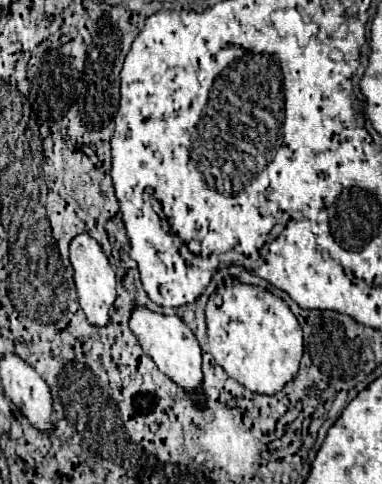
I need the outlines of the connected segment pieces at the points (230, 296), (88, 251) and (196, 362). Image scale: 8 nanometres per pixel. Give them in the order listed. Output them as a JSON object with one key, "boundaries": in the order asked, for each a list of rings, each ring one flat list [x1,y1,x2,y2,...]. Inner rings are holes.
{"boundaries":[[[226,276,206,302,206,330,214,360,228,376,252,392,272,396,298,372,304,350,302,326,290,312,288,304,266,288]],[[86,232,78,234,70,242,70,262,72,262,72,268,74,268,78,302,80,302,82,310,86,312,88,322,98,324,98,326,108,324,110,322,110,308,116,300,116,274,114,274,108,258,106,258,106,254,102,252,100,244]],[[136,304,130,314,130,330,138,338,142,350,180,388,184,388,186,392,194,392,196,388,200,388,200,384,202,384,202,370,200,370,202,354,200,354,200,346,198,346,194,332,184,324,184,320,180,320,176,314,166,316,166,314,152,312,146,306]]]}

